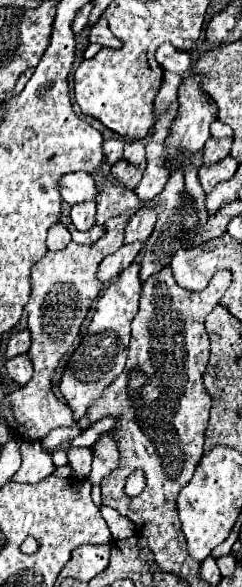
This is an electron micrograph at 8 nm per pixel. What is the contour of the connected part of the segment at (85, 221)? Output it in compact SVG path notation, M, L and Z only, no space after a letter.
M82 201L80 205L72 205L70 217L78 231L88 231L94 225L96 215L96 203L94 201Z

